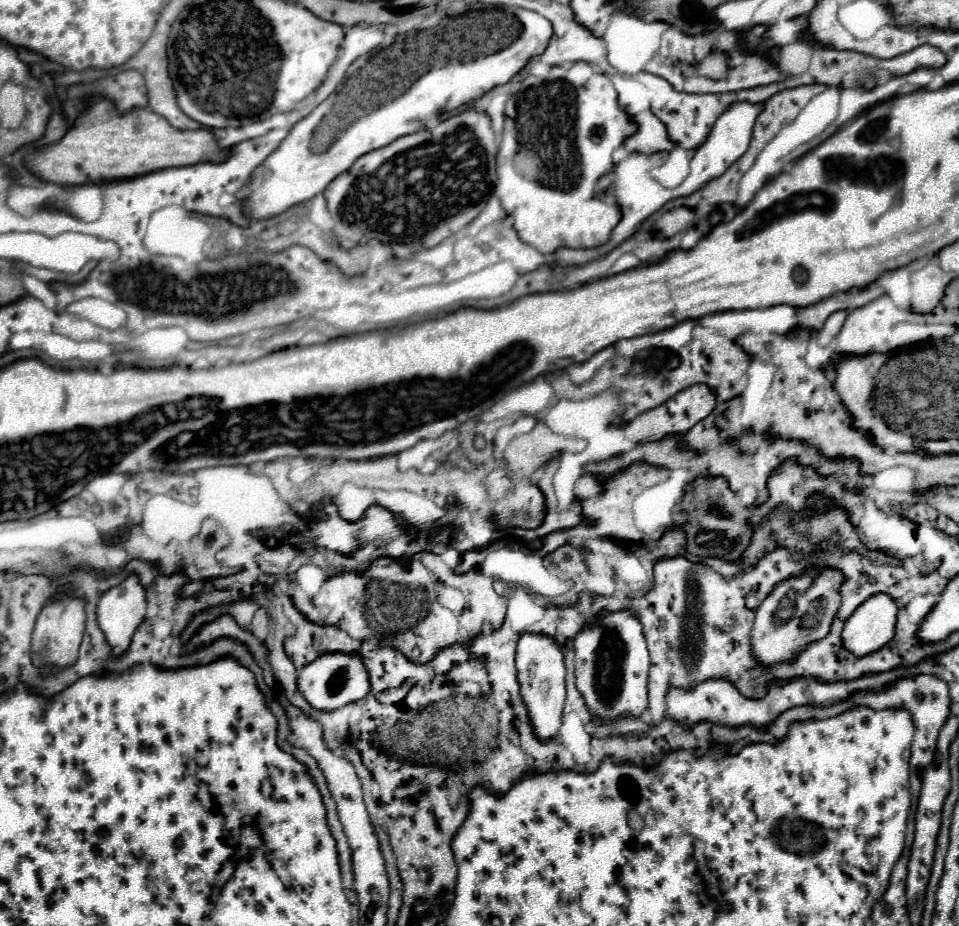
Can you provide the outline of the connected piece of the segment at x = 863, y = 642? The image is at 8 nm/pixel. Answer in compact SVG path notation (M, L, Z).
M888 594L868 598L844 624L844 648L858 658L884 648L894 638L896 614L898 606Z

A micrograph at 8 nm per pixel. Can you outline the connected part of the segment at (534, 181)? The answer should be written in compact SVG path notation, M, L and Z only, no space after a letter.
M586 62L554 66L540 86L524 90L518 98L518 116L514 118L512 114L506 122L504 138L496 156L496 196L514 220L514 230L520 240L542 254L554 254L560 248L596 248L608 242L612 226L620 222L620 206L598 200L596 184L614 168L612 152L636 130L636 122L632 122L618 104L618 92L614 90L612 80L606 74L598 74Z

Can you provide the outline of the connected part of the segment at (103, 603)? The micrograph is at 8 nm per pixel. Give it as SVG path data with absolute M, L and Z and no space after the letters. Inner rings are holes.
M128 576L120 586L108 590L98 602L98 624L114 656L128 650L130 640L146 618L146 590L136 576Z

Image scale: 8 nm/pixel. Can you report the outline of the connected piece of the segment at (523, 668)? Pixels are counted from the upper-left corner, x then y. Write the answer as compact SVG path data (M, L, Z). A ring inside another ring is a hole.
M524 634L518 640L518 652L516 652L516 668L518 668L518 682L520 682L520 694L528 708L528 718L532 724L534 734L540 740L550 740L558 736L560 730L560 718L566 698L566 686L564 686L564 654L560 646L548 636L542 634Z

